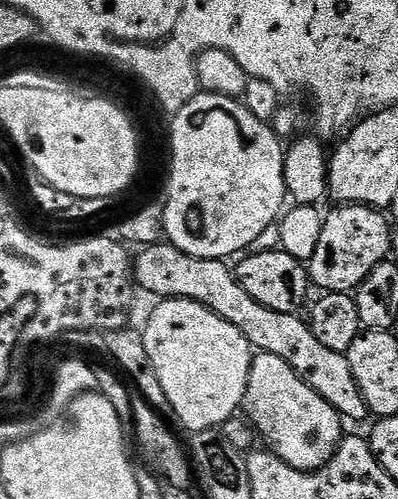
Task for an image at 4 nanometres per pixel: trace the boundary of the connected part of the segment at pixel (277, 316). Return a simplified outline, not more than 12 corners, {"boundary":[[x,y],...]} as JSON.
{"boundary":[[146,245],[133,277],[203,304],[287,360],[342,419],[370,421],[348,354],[304,317],[259,304],[228,261]]}

